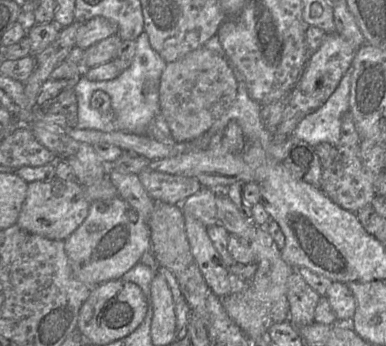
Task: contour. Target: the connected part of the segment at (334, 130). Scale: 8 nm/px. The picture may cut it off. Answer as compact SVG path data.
M350 66L325 103L304 116L296 125L292 136L315 146L327 142L336 146L341 137L342 116L349 111Z

